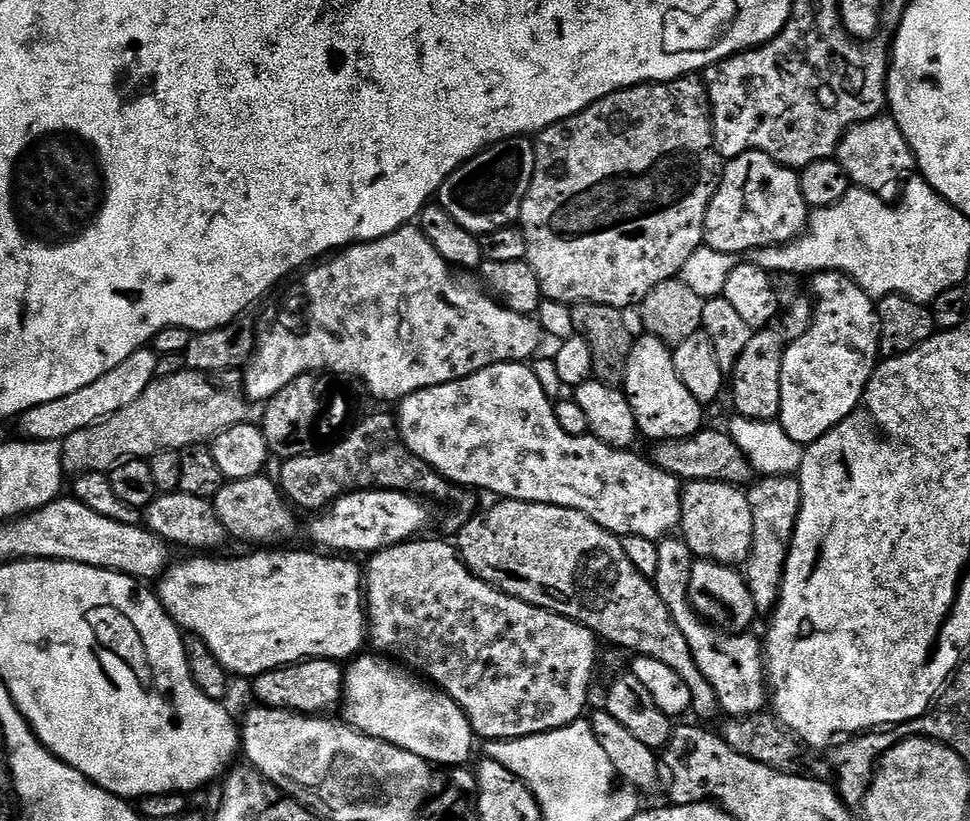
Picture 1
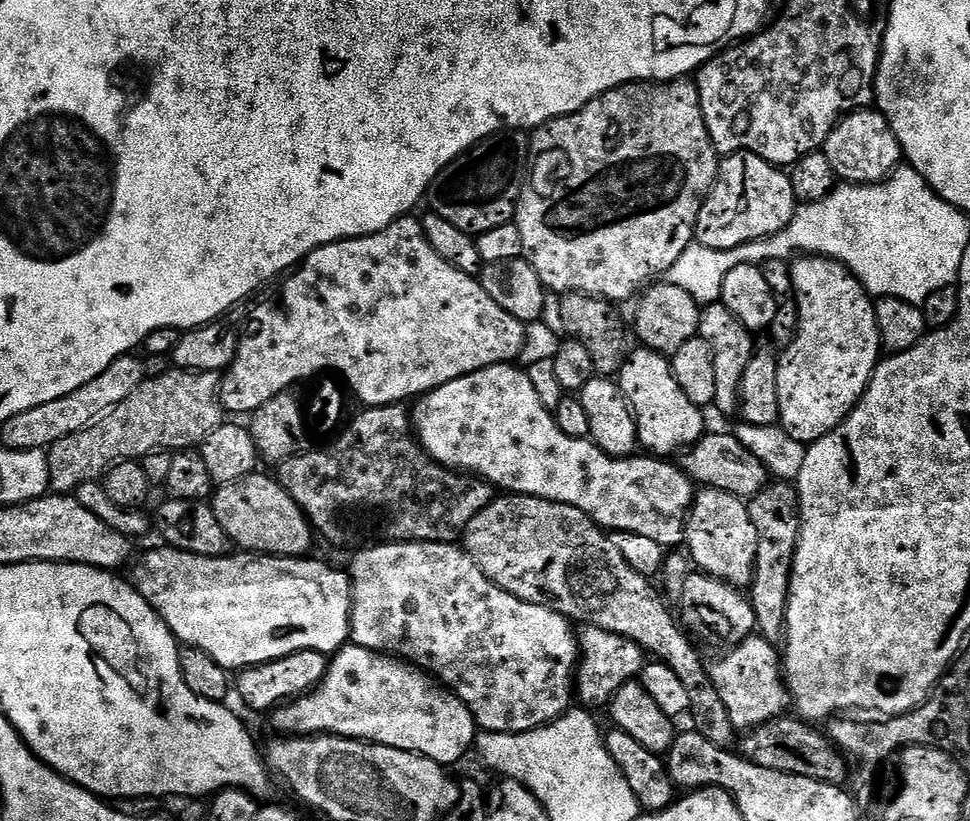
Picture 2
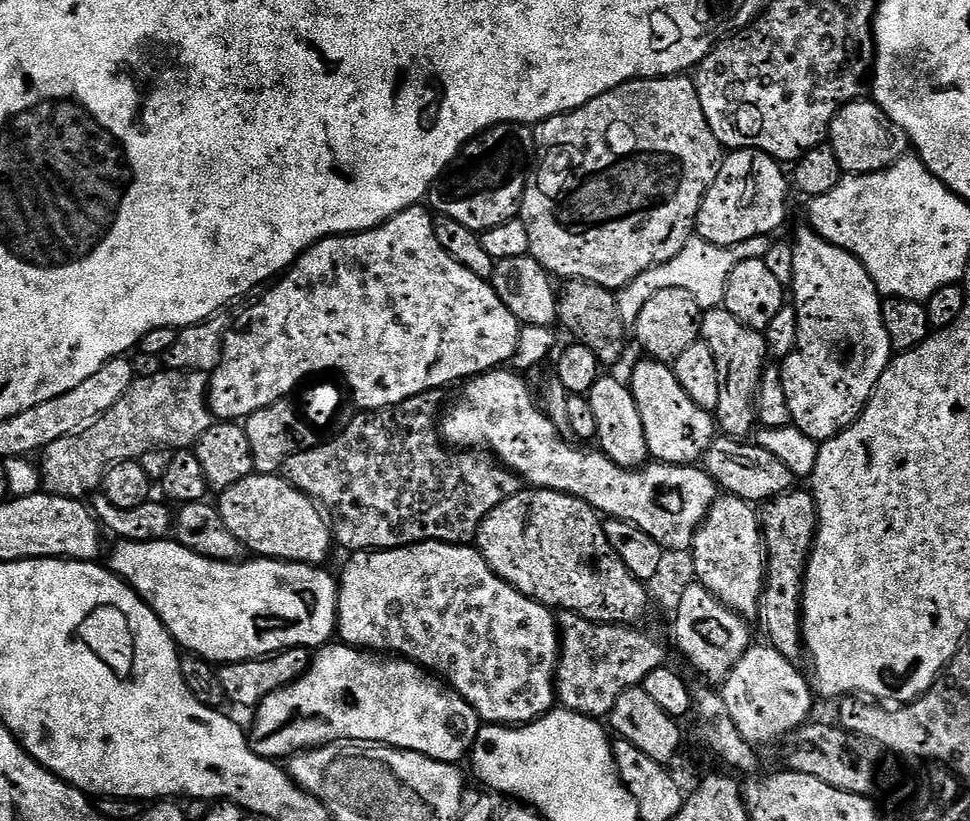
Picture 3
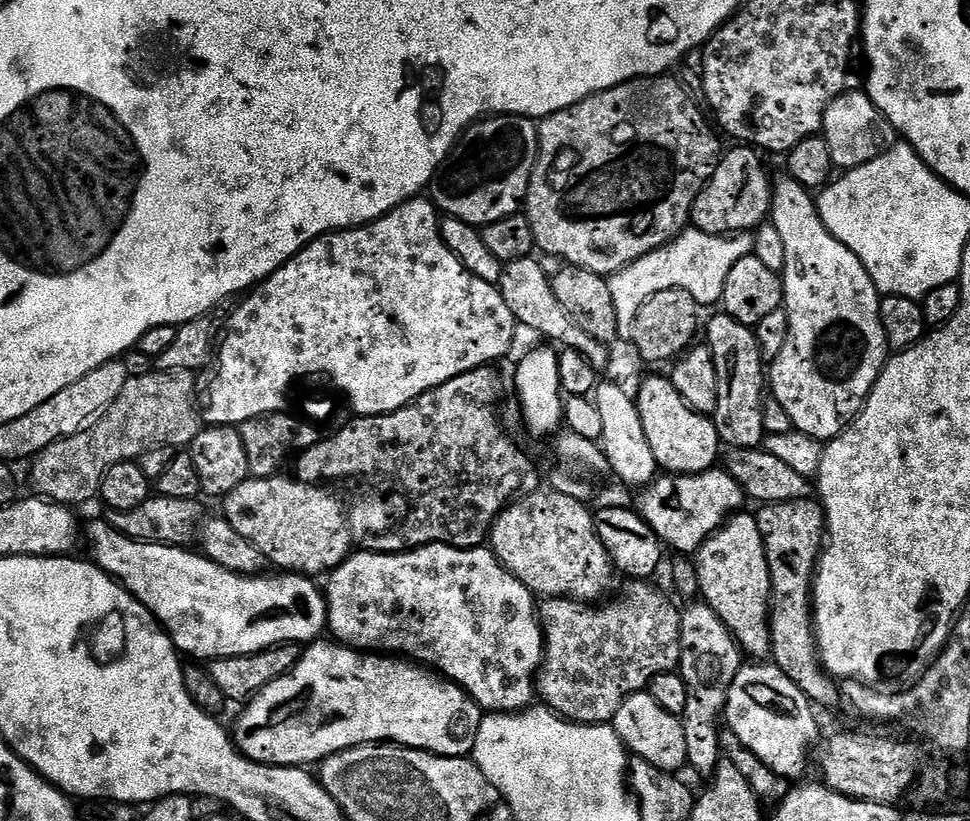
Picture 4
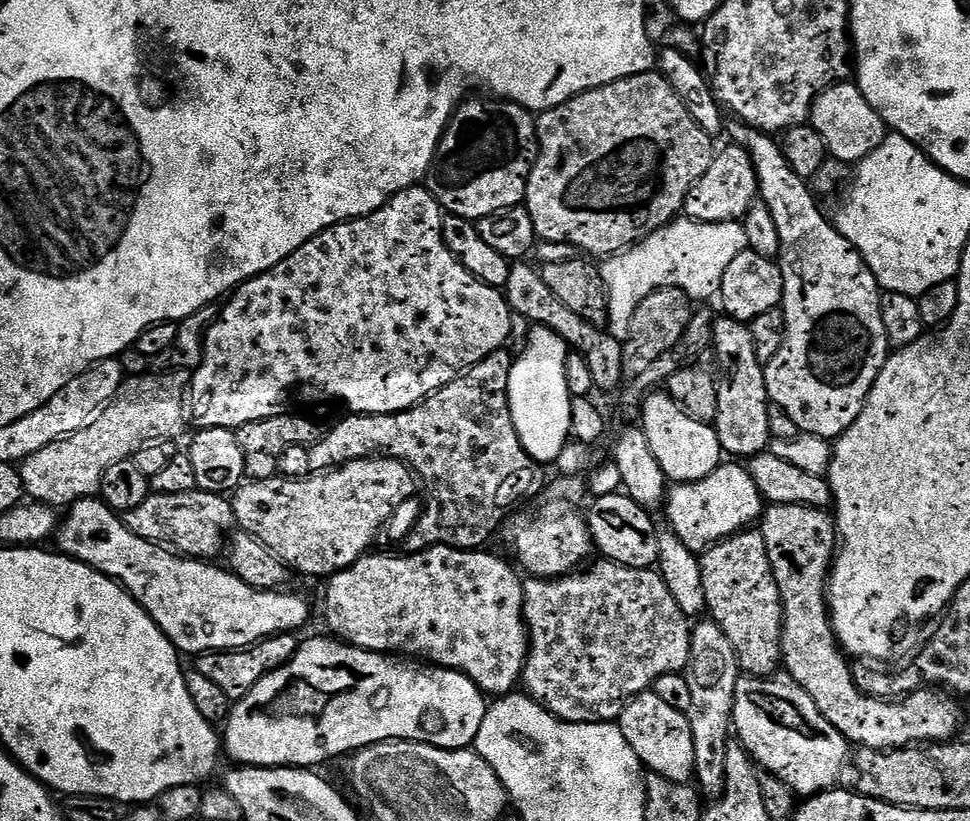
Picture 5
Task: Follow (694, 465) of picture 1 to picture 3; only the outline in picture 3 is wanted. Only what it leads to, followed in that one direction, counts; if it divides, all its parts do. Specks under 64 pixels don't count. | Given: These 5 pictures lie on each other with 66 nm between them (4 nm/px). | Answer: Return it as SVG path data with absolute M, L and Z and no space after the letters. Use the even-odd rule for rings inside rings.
M723 434L717 435L706 450L702 467L706 474L710 474L710 478L714 478L716 487L721 493L737 496L739 500L753 506L759 506L766 500L773 500L774 497L791 492L794 488L791 470L774 454L747 439L731 440Z

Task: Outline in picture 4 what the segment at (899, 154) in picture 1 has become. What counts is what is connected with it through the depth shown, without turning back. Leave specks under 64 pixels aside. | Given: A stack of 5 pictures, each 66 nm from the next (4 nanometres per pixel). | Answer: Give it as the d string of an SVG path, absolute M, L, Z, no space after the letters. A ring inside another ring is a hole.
M867 91L847 92L830 102L824 115L822 135L826 146L830 146L830 158L837 169L847 170L866 166L866 162L874 162L886 150L897 143L898 133L891 122L874 106Z

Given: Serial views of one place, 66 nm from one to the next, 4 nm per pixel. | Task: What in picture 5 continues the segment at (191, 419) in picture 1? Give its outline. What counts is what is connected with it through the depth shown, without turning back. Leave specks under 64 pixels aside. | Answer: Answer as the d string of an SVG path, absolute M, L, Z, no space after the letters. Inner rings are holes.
M179 370L161 376L129 376L121 384L118 394L102 410L102 415L86 430L42 446L38 454L30 454L19 465L24 491L37 504L51 504L57 510L67 509L80 500L95 497L102 486L102 478L114 462L122 462L142 446L160 440L179 441L186 424L186 393L190 388L189 373Z

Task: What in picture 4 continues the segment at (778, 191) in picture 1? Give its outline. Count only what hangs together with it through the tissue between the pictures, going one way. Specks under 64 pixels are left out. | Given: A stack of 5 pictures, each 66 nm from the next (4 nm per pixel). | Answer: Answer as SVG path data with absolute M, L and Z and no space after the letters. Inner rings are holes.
M732 146L723 153L720 164L701 190L692 207L691 223L706 234L735 236L748 234L769 219L772 211L772 185L760 161L761 153L751 146Z

